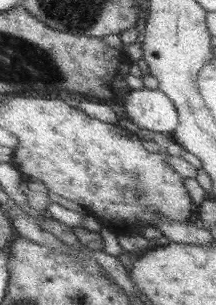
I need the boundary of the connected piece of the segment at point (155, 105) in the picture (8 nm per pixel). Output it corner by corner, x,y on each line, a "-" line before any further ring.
145,87
131,91
125,107
120,111
125,122
134,128
152,130
155,133
174,133
180,126
180,111
162,89

